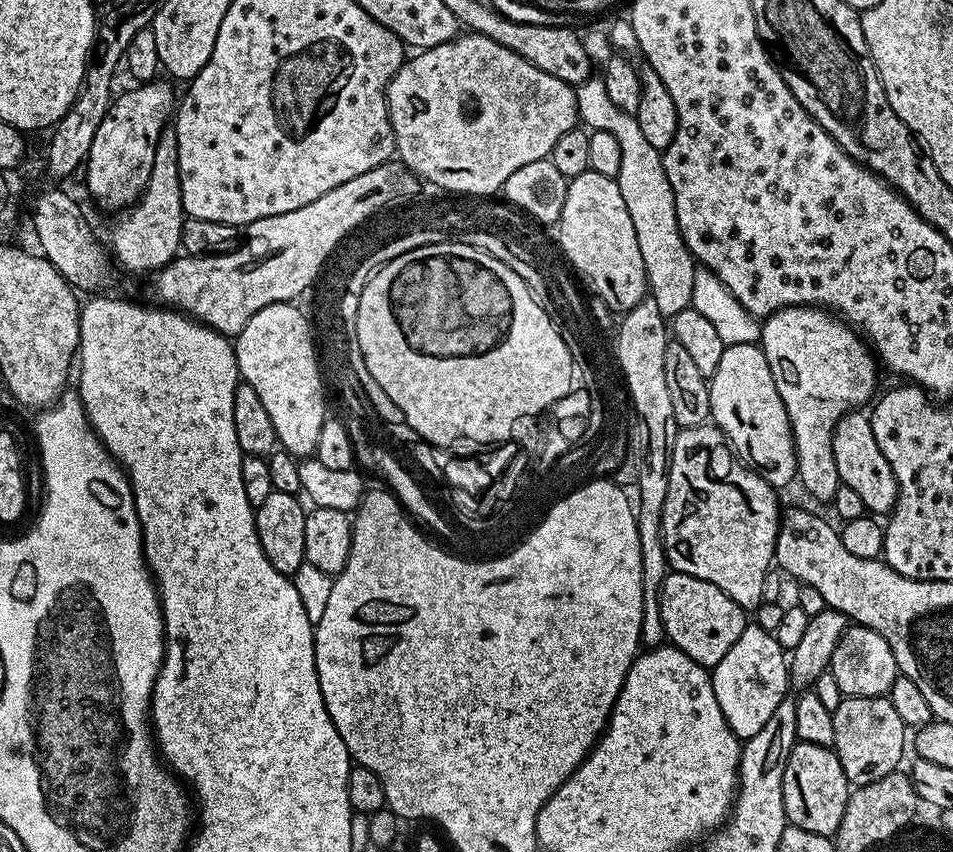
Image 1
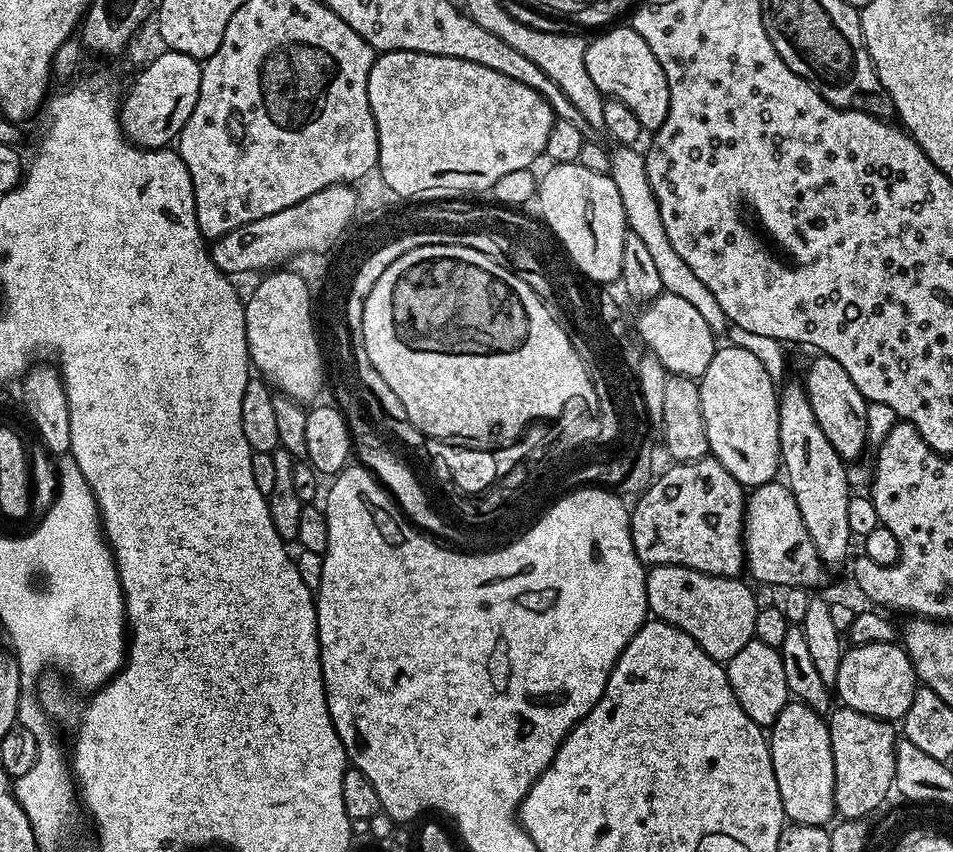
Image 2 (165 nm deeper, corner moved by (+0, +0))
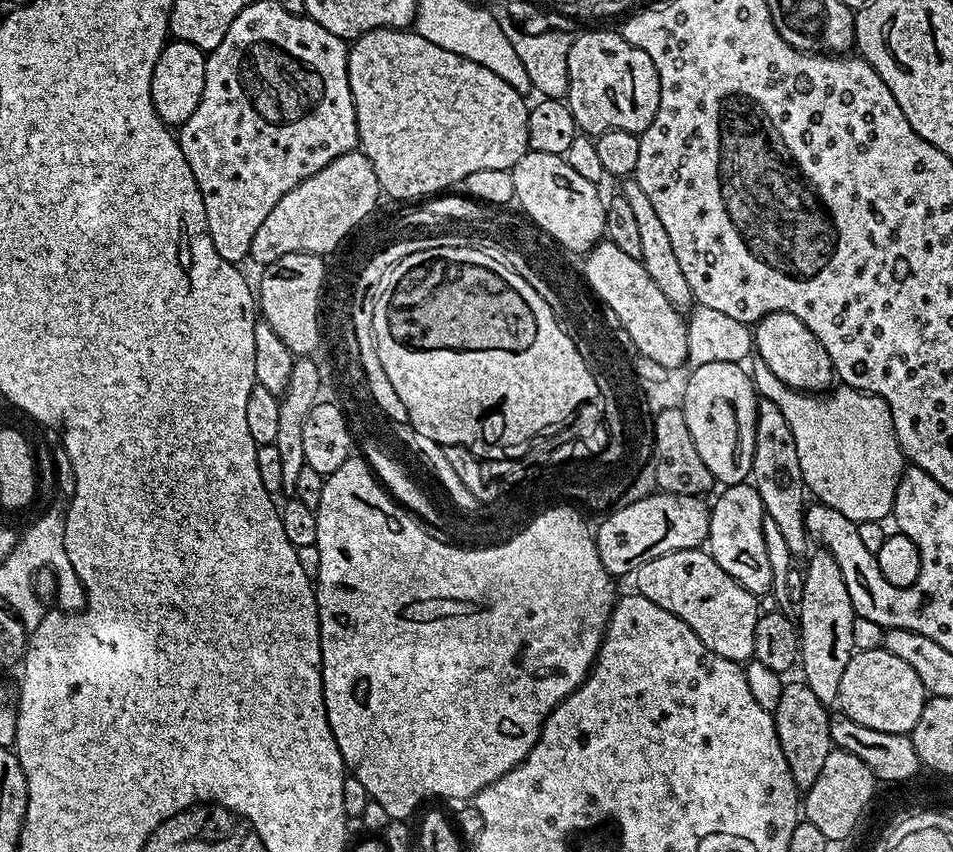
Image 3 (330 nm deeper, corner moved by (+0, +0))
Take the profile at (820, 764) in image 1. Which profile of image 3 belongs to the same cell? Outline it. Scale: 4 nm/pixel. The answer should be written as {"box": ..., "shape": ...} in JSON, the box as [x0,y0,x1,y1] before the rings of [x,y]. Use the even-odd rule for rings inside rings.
{"box":[774,682,833,790],"shape":[[[803,682],[785,683],[782,698],[778,698],[778,706],[774,713],[778,742],[782,746],[782,754],[786,754],[786,762],[790,766],[790,774],[794,778],[797,789],[807,790],[814,786],[814,778],[822,771],[826,763],[826,754],[833,750],[830,738],[829,709],[820,701],[818,694],[810,690],[810,686]]]}

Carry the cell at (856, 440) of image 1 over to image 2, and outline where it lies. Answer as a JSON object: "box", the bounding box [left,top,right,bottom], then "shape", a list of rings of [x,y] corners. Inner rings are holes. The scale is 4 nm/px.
{"box":[802,354,870,462],"shape":[[[823,354],[813,355],[813,360],[809,362],[808,369],[804,372],[802,387],[808,396],[810,410],[814,410],[814,418],[818,426],[822,426],[822,434],[826,434],[826,442],[834,446],[834,450],[839,454],[841,460],[851,462],[856,460],[864,452],[864,447],[870,444],[868,438],[868,406],[869,401],[850,382],[850,374],[834,362],[834,358]]]}

